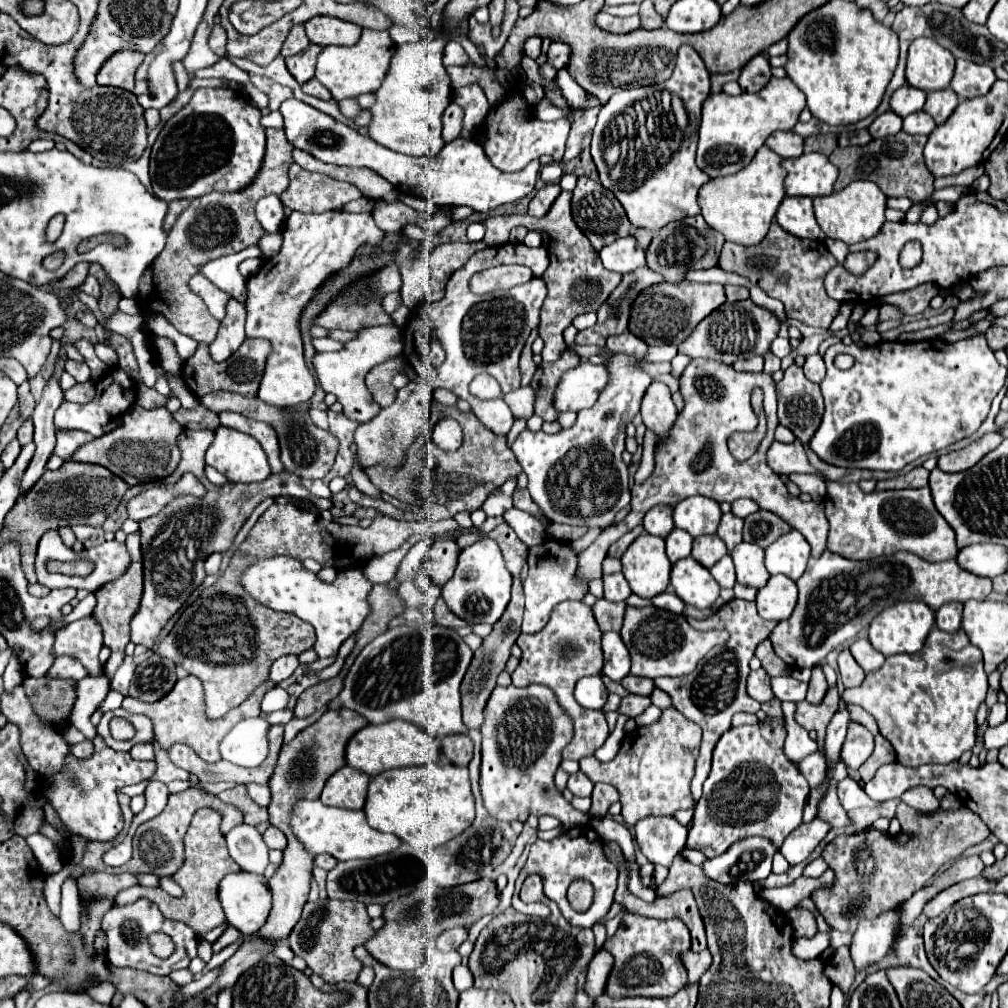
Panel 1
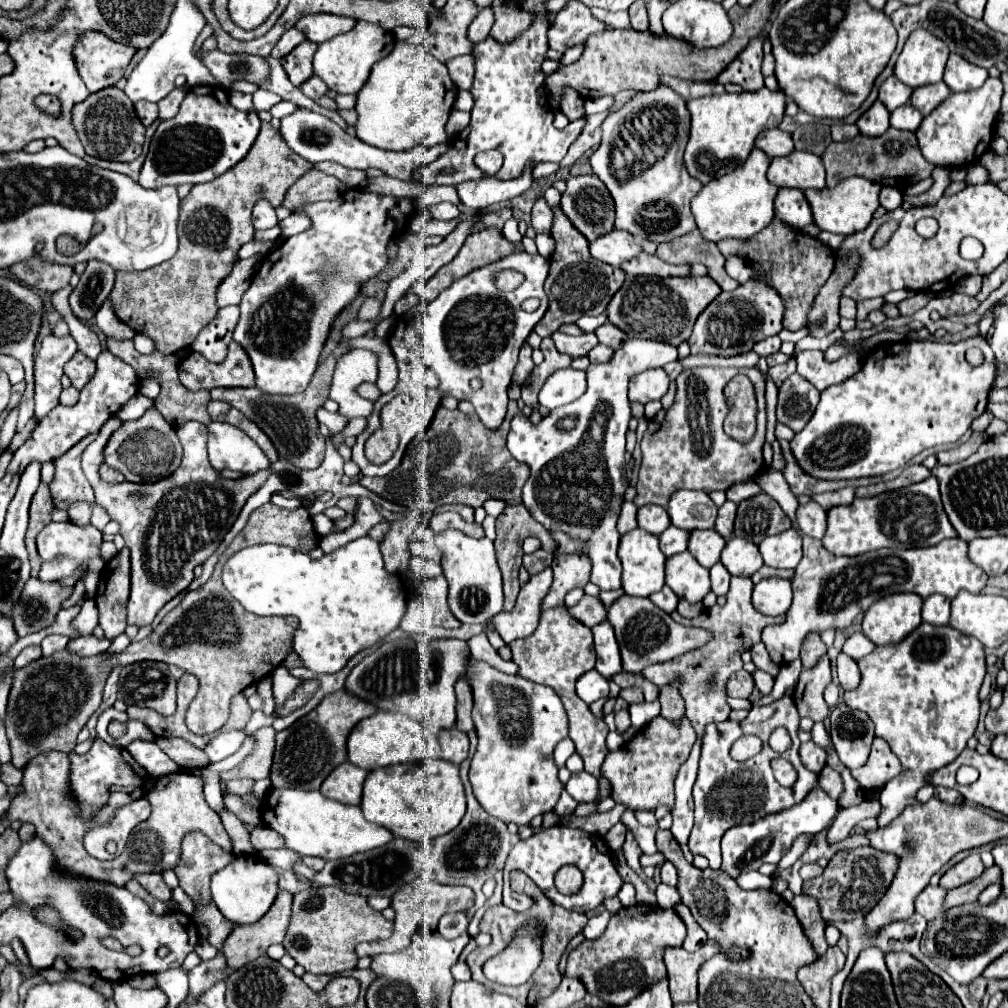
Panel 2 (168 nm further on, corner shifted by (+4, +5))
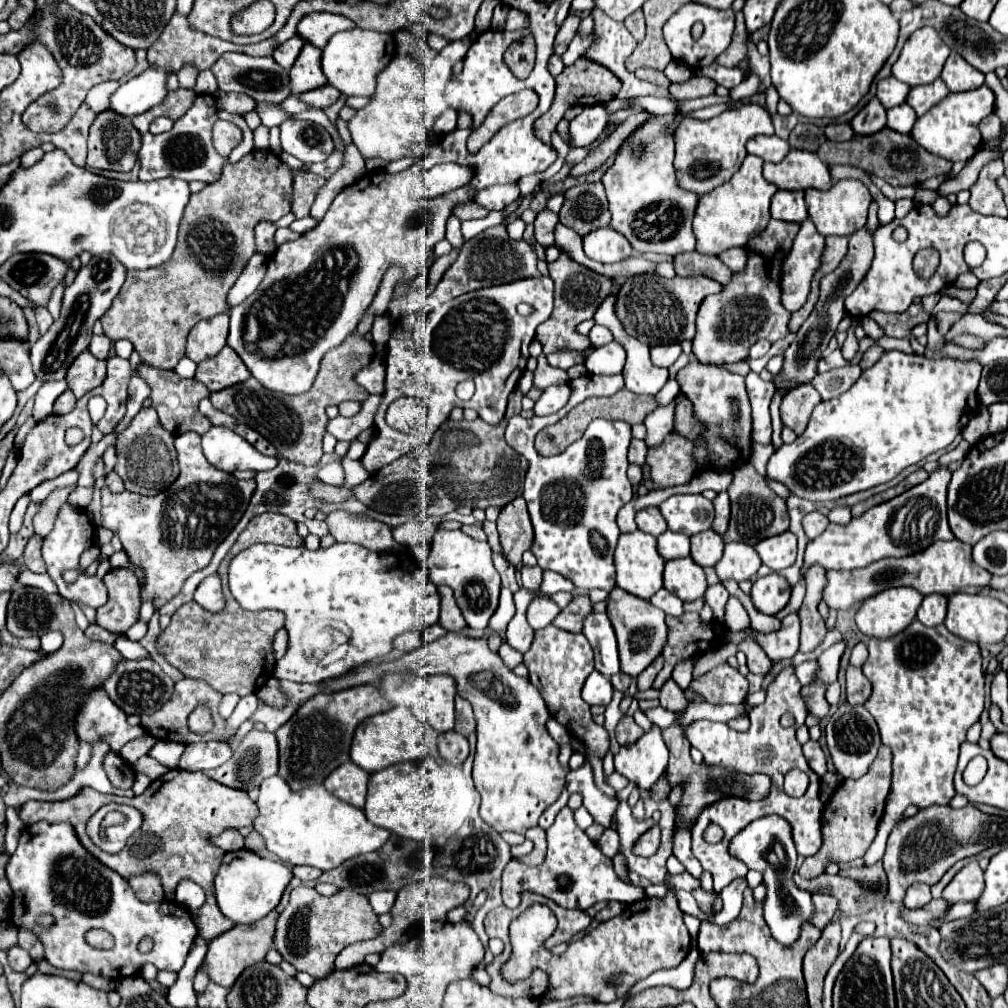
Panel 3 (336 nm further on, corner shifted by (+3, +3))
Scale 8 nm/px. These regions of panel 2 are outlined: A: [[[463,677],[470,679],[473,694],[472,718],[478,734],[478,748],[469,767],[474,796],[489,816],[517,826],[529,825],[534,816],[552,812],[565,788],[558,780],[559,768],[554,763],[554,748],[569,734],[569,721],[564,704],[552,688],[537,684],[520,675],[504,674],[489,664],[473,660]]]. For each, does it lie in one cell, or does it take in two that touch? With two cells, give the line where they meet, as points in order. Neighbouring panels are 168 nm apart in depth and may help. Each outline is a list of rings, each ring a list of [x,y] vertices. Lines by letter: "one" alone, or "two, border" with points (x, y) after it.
A: one

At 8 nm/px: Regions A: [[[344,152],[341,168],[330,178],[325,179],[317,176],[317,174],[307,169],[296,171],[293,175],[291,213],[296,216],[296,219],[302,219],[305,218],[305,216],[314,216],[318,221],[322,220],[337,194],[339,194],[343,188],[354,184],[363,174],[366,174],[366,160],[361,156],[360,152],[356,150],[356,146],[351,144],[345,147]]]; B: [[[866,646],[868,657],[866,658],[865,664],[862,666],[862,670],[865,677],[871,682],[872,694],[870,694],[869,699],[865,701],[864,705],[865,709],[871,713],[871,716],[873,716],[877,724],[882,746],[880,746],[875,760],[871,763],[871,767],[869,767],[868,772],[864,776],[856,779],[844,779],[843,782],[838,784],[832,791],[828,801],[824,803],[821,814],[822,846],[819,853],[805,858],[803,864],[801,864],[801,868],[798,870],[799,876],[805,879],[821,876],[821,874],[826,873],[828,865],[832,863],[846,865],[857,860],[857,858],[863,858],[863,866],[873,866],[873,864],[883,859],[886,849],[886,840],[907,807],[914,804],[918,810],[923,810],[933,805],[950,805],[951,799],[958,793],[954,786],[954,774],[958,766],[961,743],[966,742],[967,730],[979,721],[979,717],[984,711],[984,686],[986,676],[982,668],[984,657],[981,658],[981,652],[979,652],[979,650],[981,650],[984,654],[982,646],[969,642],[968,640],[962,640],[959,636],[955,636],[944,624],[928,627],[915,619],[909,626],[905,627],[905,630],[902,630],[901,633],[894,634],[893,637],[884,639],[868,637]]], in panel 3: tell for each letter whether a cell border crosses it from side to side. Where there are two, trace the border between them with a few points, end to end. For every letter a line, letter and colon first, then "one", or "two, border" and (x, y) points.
A: two, border (326, 179), (316, 192), (309, 209), (310, 215)
B: two, border (882, 745), (886, 745), (891, 753), (890, 787), (876, 833), (863, 857)

